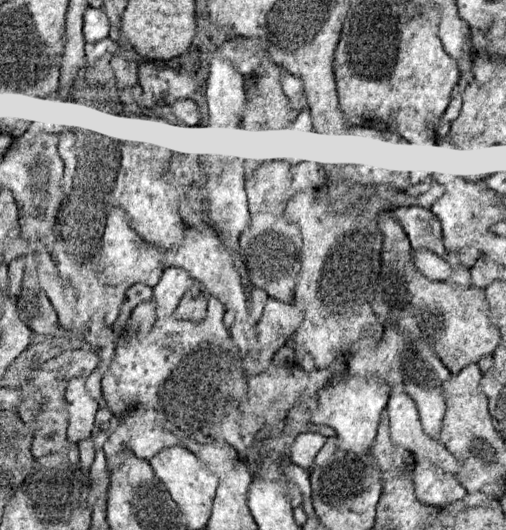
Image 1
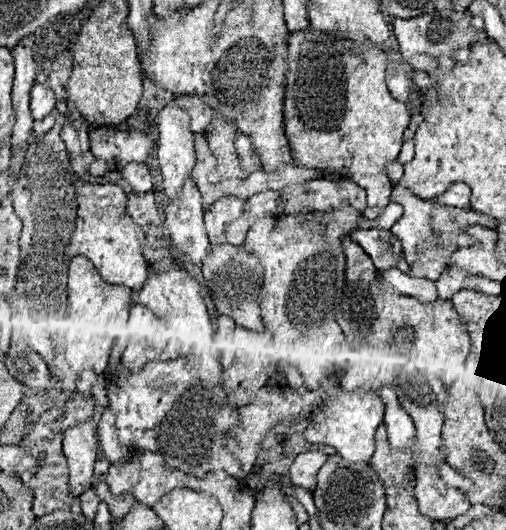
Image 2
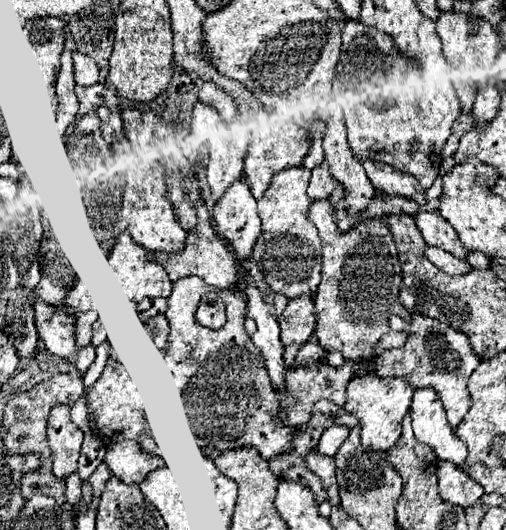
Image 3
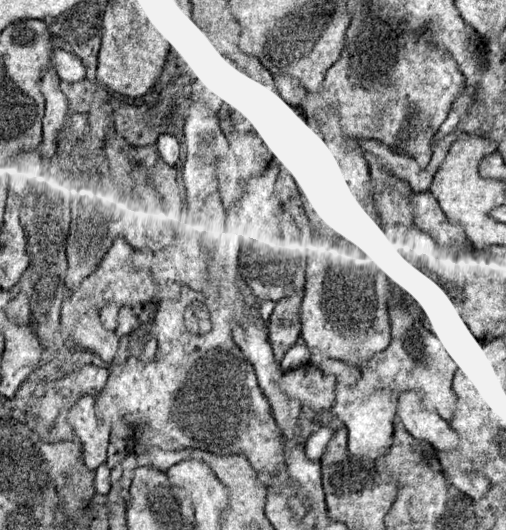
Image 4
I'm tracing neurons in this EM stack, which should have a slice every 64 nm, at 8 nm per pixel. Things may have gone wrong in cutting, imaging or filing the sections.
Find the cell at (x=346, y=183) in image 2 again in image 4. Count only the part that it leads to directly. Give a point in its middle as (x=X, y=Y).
(x=406, y=168)

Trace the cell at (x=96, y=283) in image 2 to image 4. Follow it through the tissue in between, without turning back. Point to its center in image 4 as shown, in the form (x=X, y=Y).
(x=117, y=281)

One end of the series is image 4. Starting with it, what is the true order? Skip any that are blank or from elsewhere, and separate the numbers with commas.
4, 3, 1, 2

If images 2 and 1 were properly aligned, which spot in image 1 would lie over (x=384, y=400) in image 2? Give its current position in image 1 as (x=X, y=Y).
(x=390, y=384)

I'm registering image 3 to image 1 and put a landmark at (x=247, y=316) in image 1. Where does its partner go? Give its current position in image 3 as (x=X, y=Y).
(x=268, y=318)

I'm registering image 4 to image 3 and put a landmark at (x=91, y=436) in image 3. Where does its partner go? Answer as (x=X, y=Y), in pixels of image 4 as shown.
(x=118, y=426)

